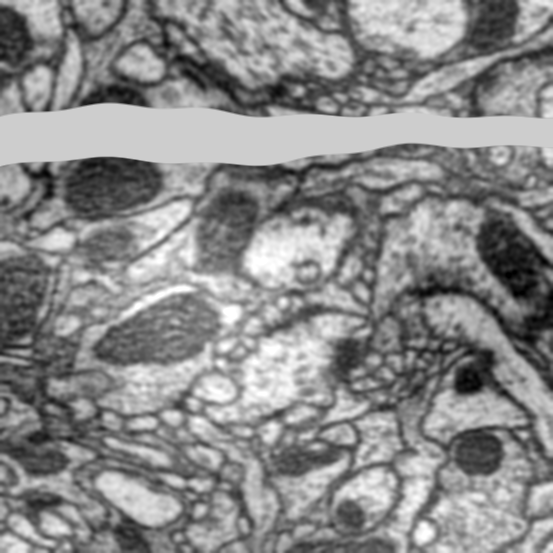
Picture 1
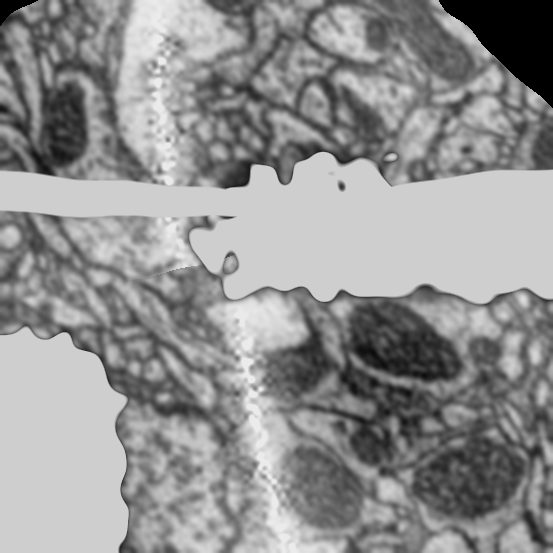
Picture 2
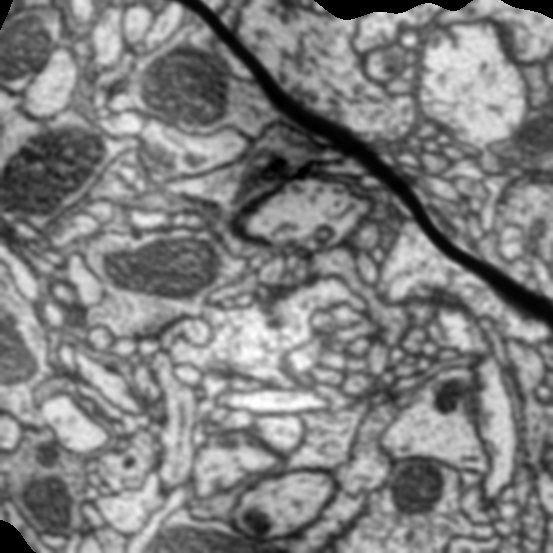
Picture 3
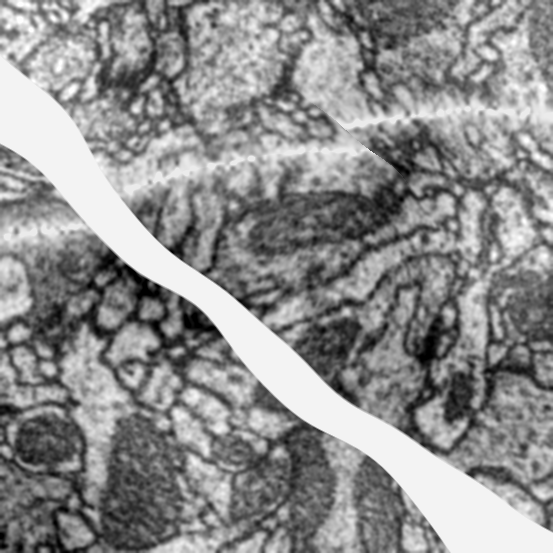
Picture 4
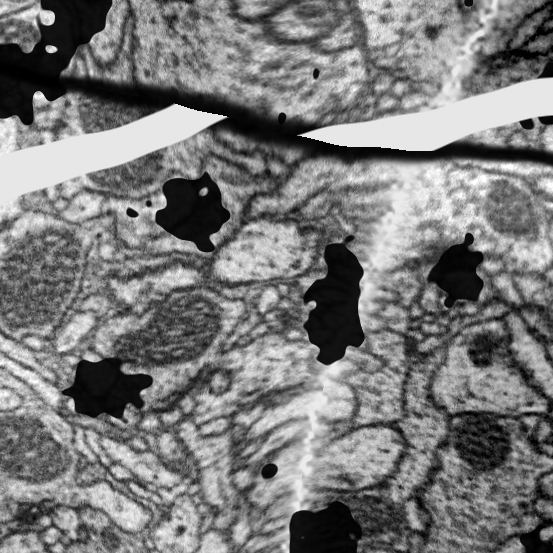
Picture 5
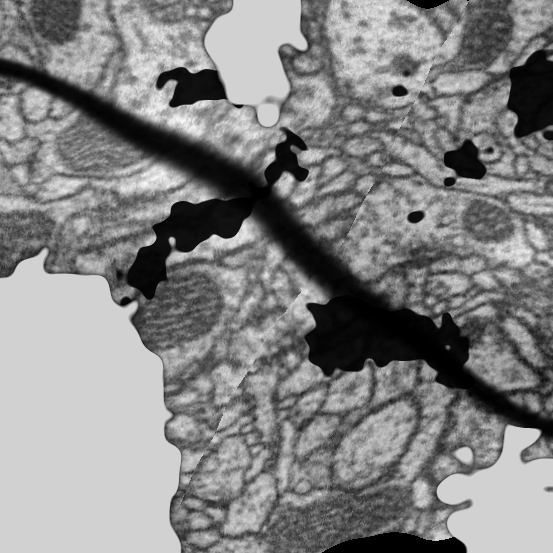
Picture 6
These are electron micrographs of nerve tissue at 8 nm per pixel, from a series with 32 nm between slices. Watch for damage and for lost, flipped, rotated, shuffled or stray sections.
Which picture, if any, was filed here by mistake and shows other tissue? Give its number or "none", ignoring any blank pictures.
4

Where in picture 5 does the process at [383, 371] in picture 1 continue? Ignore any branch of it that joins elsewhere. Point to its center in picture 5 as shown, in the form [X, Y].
[373, 324]

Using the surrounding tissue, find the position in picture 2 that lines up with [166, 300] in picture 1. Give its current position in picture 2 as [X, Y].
[373, 364]

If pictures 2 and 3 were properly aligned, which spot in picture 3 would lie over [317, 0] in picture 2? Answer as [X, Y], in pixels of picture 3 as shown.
[331, 513]

